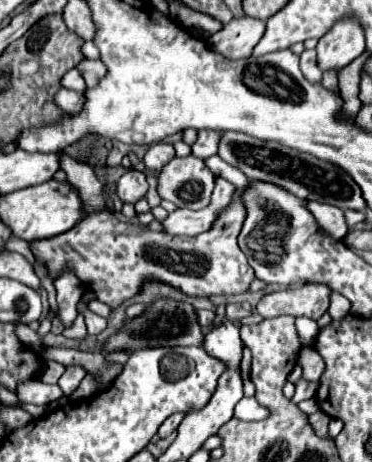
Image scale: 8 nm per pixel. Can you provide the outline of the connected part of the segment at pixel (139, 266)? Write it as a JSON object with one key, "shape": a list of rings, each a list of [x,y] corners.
{"shape":[[[236,190],[228,208],[214,220],[212,228],[198,236],[170,236],[166,232],[152,232],[144,226],[120,222],[112,210],[98,210],[84,218],[72,230],[32,242],[32,252],[42,260],[54,278],[62,266],[74,266],[82,282],[96,292],[98,300],[110,308],[140,294],[142,286],[150,280],[168,284],[188,296],[230,296],[248,292],[250,282],[256,278],[244,252],[238,248],[236,238],[246,220],[246,206],[242,190]]]}

